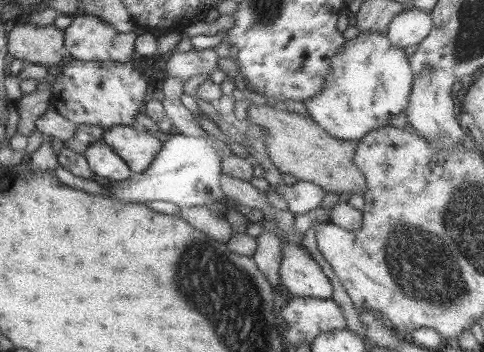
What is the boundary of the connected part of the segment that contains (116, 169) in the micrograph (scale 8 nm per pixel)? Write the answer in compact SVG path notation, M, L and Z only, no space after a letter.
M104 141L91 142L83 152L88 166L101 182L122 181L129 177L127 164Z

